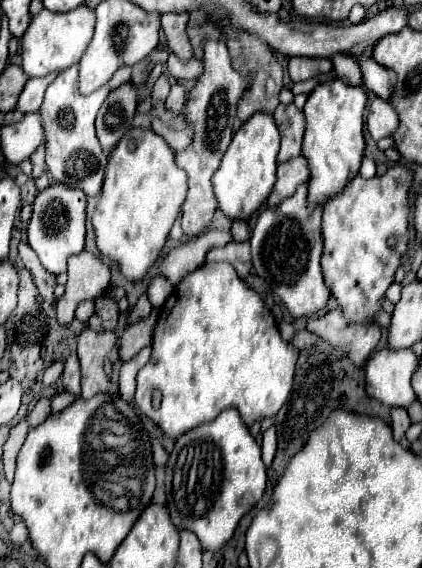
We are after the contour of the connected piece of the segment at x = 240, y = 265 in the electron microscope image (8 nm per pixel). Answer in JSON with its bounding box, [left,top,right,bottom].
[203,242,251,278]

